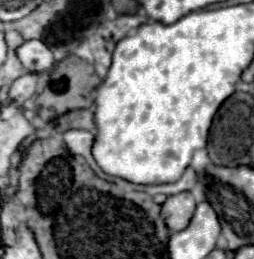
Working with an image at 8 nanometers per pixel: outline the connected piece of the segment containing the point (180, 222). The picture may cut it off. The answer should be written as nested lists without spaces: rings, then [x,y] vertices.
[[[180,192],[180,194],[166,198],[160,214],[162,214],[168,230],[176,232],[176,230],[184,230],[184,226],[188,226],[194,210],[196,210],[196,200],[192,198],[192,194]]]

